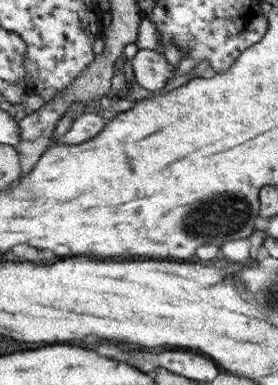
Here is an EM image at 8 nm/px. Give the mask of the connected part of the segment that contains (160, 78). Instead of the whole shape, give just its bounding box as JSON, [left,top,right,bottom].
[133,49,175,92]

